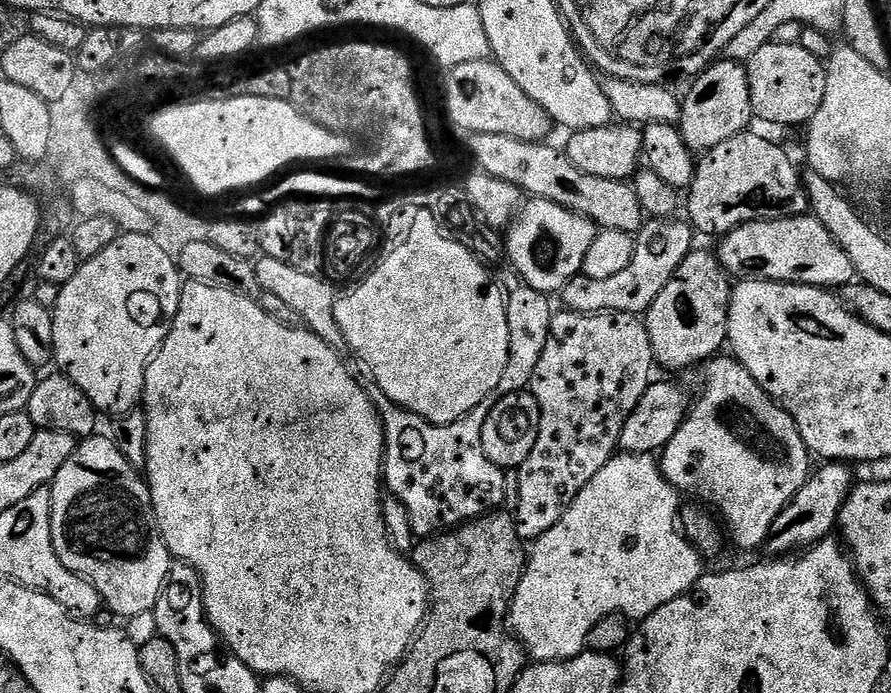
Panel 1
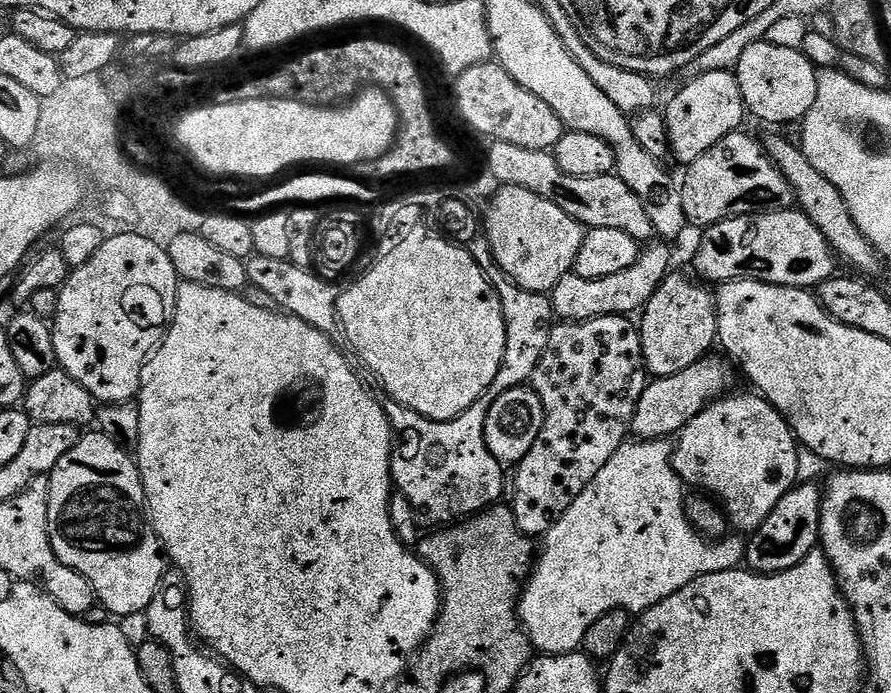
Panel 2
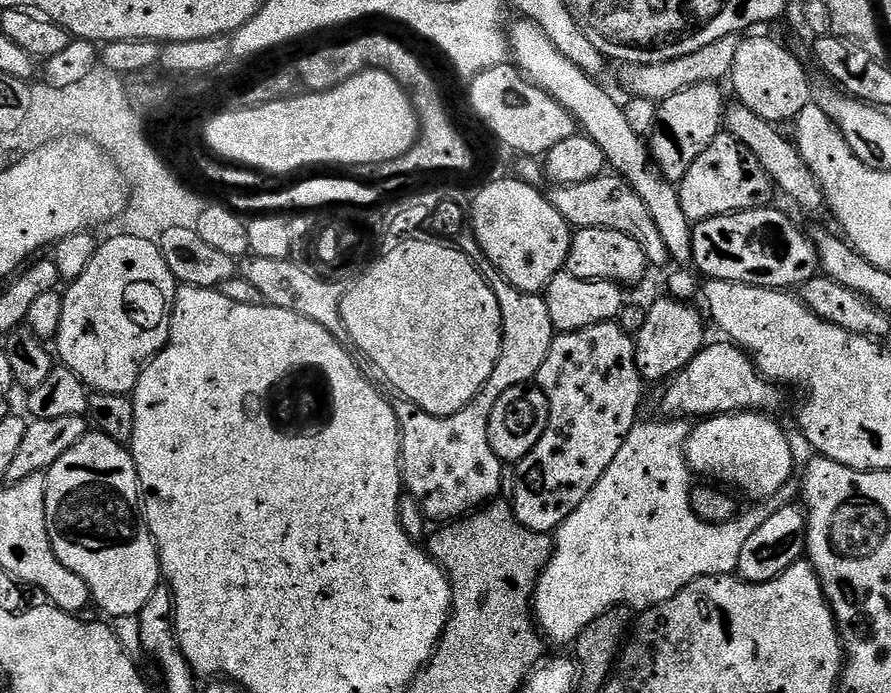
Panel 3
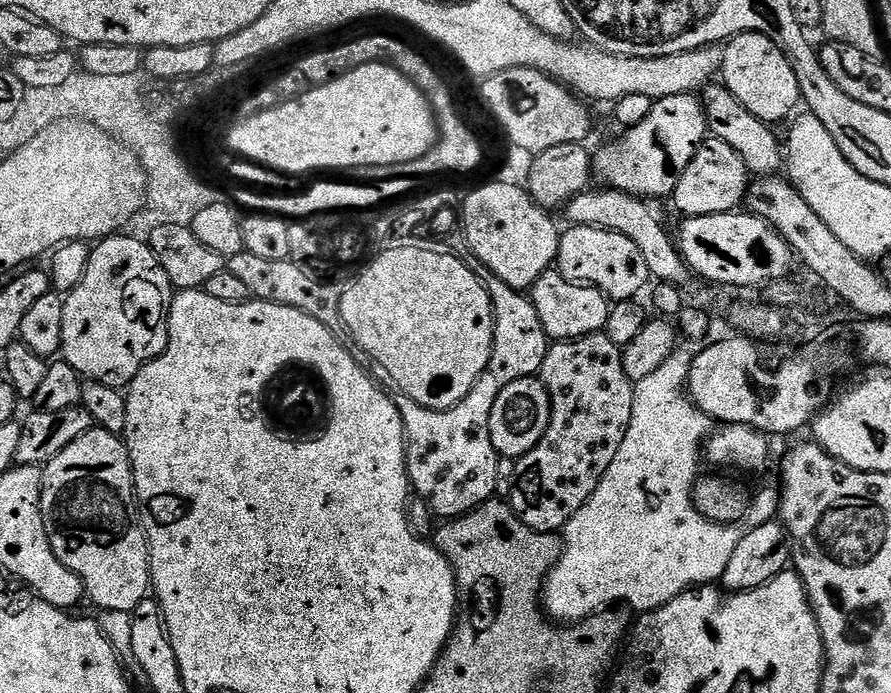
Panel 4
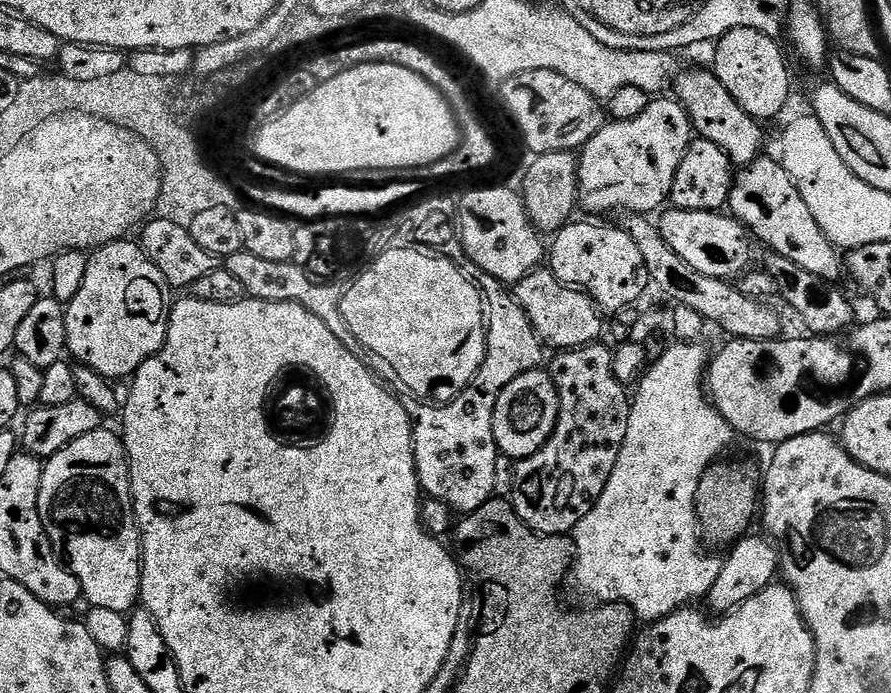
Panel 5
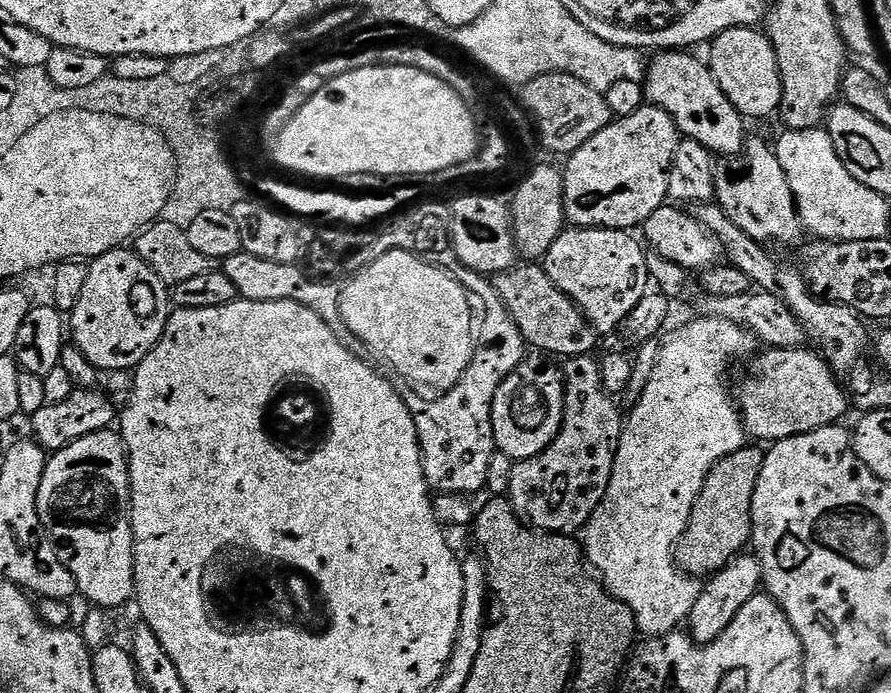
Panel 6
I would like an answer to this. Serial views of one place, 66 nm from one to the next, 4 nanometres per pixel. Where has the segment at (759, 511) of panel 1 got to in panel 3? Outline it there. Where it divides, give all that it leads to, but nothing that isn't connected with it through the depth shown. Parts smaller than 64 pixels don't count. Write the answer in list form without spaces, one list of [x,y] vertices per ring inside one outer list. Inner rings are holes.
[[[723,412],[721,416],[701,419],[697,423],[700,425],[697,428],[695,425],[689,431],[688,444],[684,447],[689,469],[697,477],[709,476],[712,479],[709,481],[719,482],[721,485],[729,484],[724,486],[729,489],[737,488],[752,500],[768,500],[771,496],[778,495],[792,476],[792,444],[788,441],[787,434],[772,420],[775,419],[771,415],[762,412]]]

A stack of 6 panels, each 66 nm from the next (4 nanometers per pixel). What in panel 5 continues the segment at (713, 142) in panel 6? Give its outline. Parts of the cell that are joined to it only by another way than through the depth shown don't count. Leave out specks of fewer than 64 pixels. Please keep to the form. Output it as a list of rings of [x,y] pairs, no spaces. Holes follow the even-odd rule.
[[[692,68],[689,72],[688,69],[681,71],[674,81],[675,88],[675,99],[679,100],[681,106],[688,112],[693,133],[699,139],[717,144],[736,166],[747,166],[753,164],[755,160],[761,159],[760,147],[764,144],[764,132],[760,128],[763,127],[752,116],[748,116],[746,110],[742,110],[742,106],[738,106],[738,102],[734,102],[734,98],[730,98],[730,90],[726,90],[726,86],[722,86],[722,82],[718,82],[715,71],[703,72],[700,68]]]

